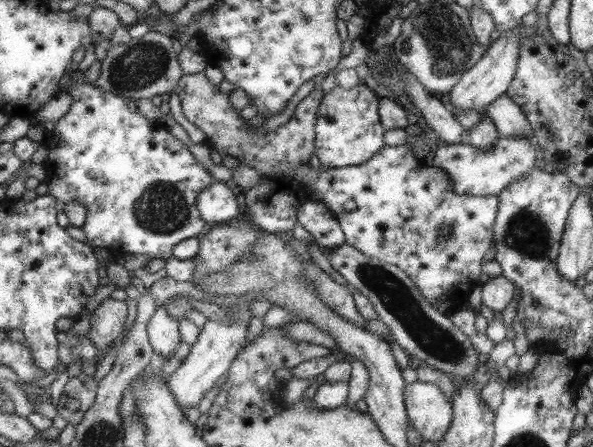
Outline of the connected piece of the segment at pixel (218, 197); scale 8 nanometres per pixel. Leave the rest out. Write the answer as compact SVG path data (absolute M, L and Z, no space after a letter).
M221 182L213 183L213 186L201 191L196 207L200 211L201 220L207 224L223 224L223 221L233 221L237 215L237 203L231 191Z

